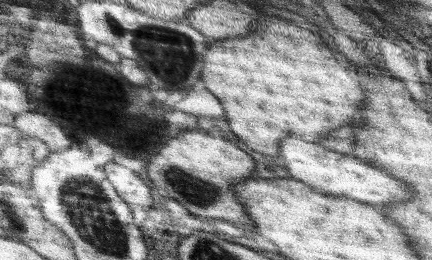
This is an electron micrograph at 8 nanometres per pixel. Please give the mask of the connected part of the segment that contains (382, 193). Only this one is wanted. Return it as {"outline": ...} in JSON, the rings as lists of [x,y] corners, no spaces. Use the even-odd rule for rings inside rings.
{"outline":[[[293,135],[281,139],[275,159],[278,164],[284,166],[292,179],[302,181],[305,185],[322,191],[322,193],[344,195],[373,205],[389,203],[389,201],[405,201],[405,199],[411,199],[411,195],[413,195],[411,189],[405,187],[405,183],[397,181],[395,177],[381,171],[379,167],[361,163],[359,159],[353,159],[353,155],[341,155],[341,153],[329,151],[321,145],[301,141],[299,137],[293,137]]]}

